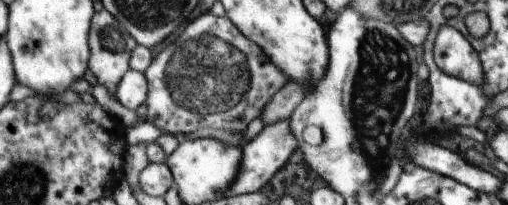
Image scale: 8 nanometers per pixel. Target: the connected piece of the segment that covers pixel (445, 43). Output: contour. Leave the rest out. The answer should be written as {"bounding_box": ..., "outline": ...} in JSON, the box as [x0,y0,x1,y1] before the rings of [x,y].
{"bounding_box":[433,25,485,86],"outline":[[[451,25],[439,27],[433,41],[433,61],[453,79],[468,81],[476,86],[485,84],[481,61],[471,43]]]}

